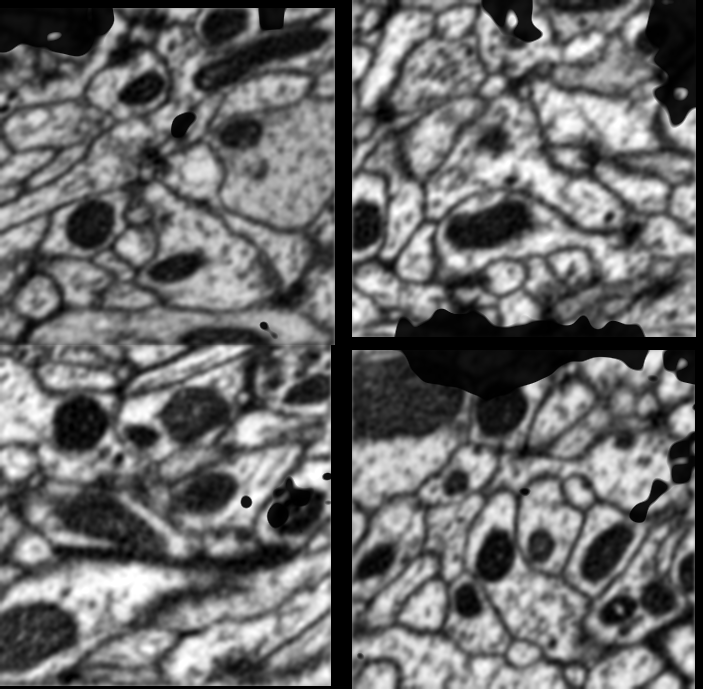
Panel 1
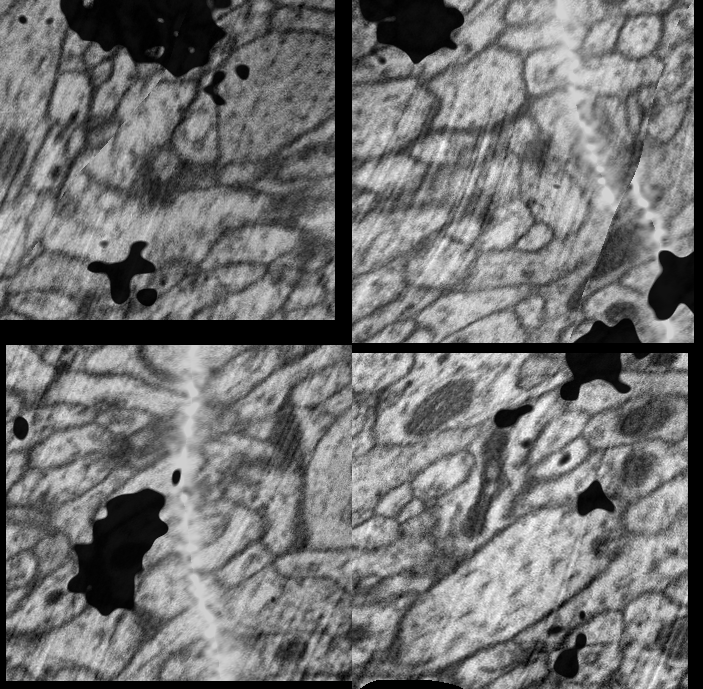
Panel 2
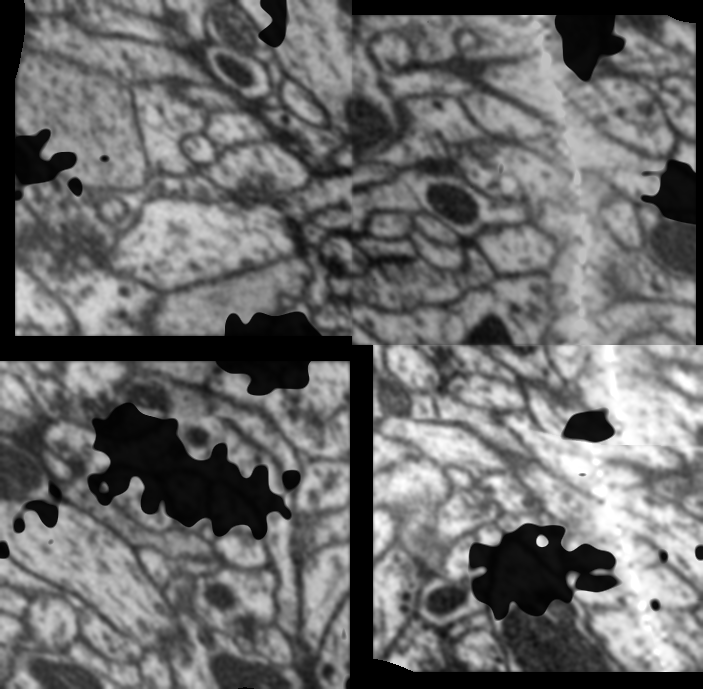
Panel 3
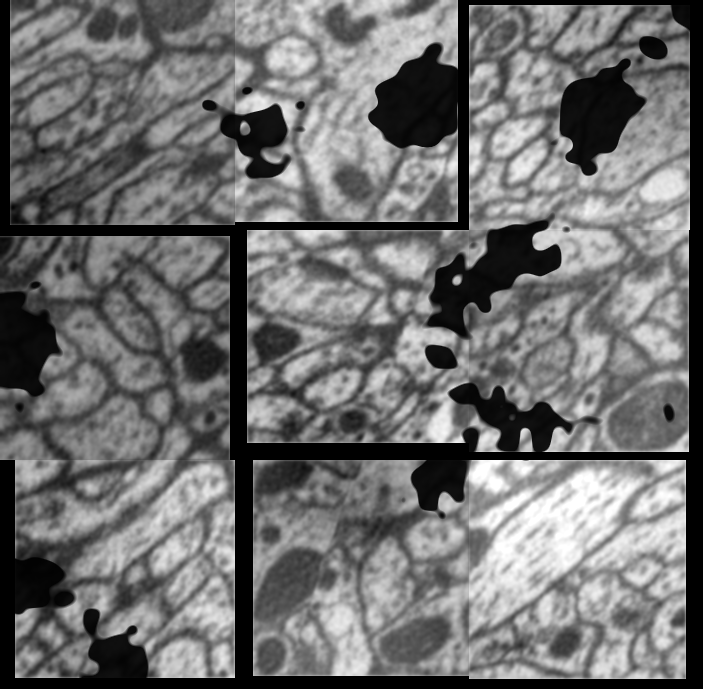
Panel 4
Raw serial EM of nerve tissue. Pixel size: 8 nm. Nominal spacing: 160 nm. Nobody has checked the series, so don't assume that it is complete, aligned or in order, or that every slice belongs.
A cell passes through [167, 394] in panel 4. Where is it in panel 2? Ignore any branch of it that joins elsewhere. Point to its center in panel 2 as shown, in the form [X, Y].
[543, 72]

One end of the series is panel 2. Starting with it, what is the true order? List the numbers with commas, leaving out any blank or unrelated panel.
2, 4, 3, 1

